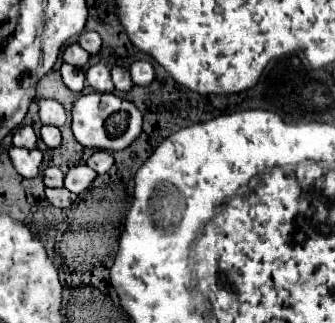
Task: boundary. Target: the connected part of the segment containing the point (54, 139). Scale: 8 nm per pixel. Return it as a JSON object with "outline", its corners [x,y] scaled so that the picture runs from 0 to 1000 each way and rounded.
{"outline":[[[128,390],[122,396],[122,427],[146,458],[170,458],[182,446],[182,402],[164,390]]]}

